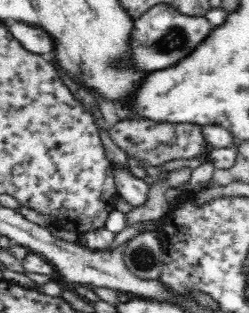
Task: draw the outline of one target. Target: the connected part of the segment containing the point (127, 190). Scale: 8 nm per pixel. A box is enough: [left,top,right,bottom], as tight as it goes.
[111,163,153,206]

